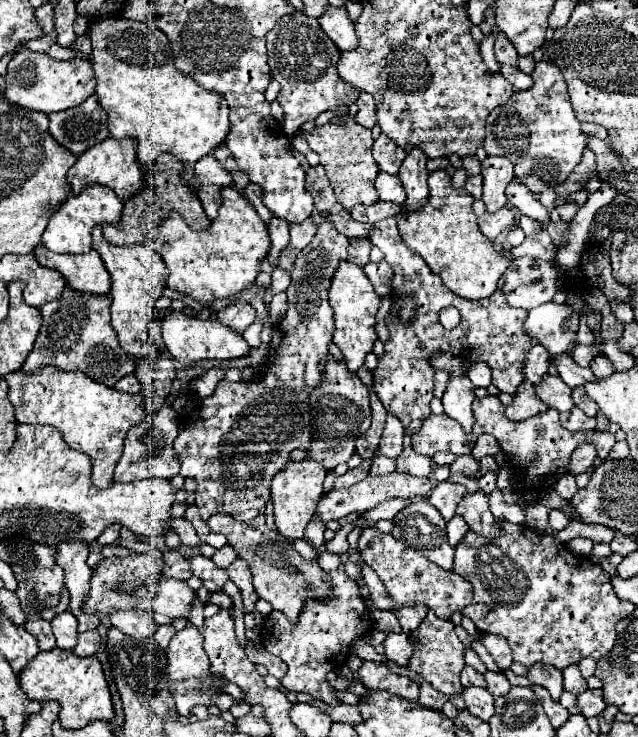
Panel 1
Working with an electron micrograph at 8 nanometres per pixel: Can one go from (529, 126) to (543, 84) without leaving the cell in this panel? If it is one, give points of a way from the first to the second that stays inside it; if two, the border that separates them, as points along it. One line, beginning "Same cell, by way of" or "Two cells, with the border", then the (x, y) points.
Same cell, by way of (537, 127)

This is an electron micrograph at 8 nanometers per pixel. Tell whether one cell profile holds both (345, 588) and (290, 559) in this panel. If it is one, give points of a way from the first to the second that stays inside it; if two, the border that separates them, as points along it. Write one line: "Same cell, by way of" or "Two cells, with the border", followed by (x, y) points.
Two cells, with the border (274, 610), (283, 613), (285, 618), (294, 625), (298, 623), (304, 604), (307, 601), (329, 599), (334, 594), (332, 577), (320, 568), (317, 560)

